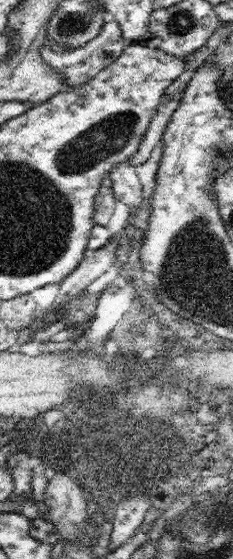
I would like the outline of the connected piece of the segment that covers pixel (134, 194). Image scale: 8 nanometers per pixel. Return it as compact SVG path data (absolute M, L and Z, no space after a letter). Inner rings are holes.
M126 160L114 165L108 174L111 178L115 198L124 202L132 212L140 209L140 203L144 200L142 196L142 184L134 170L134 165Z

